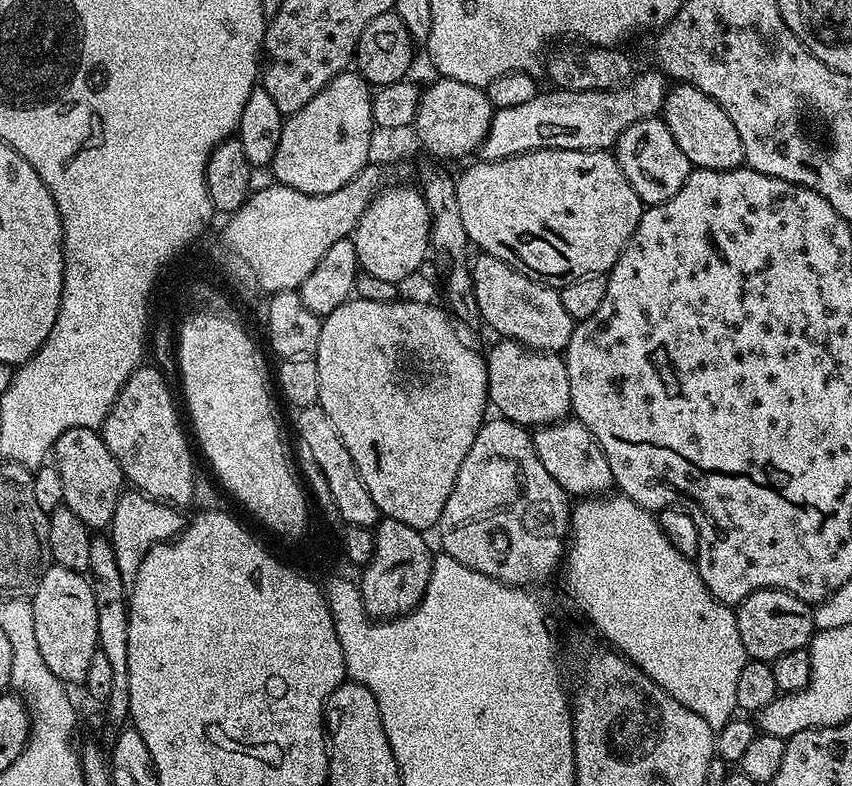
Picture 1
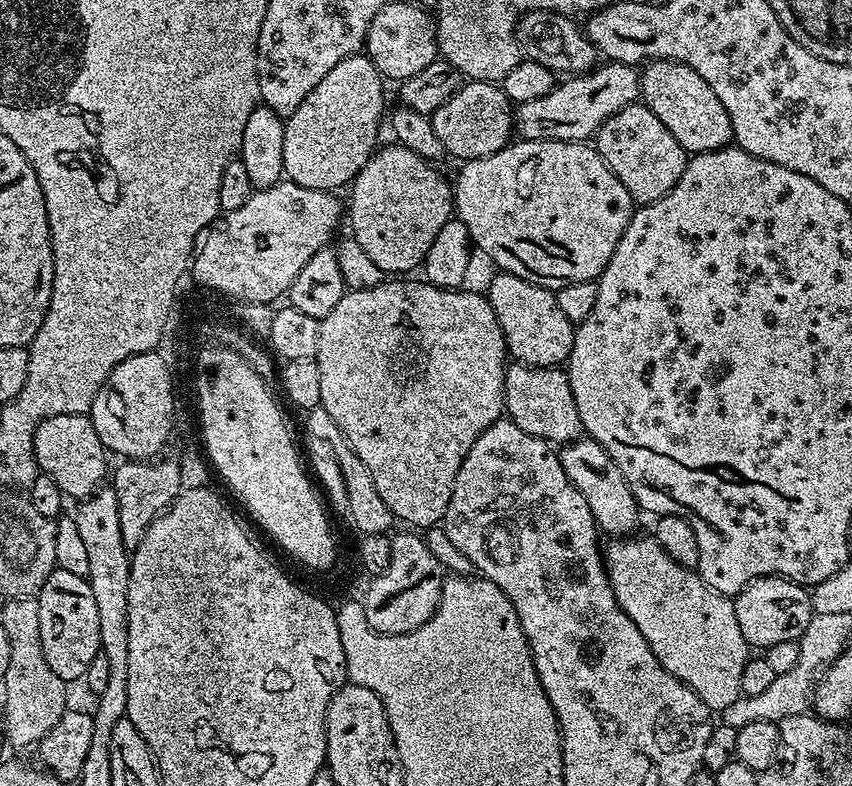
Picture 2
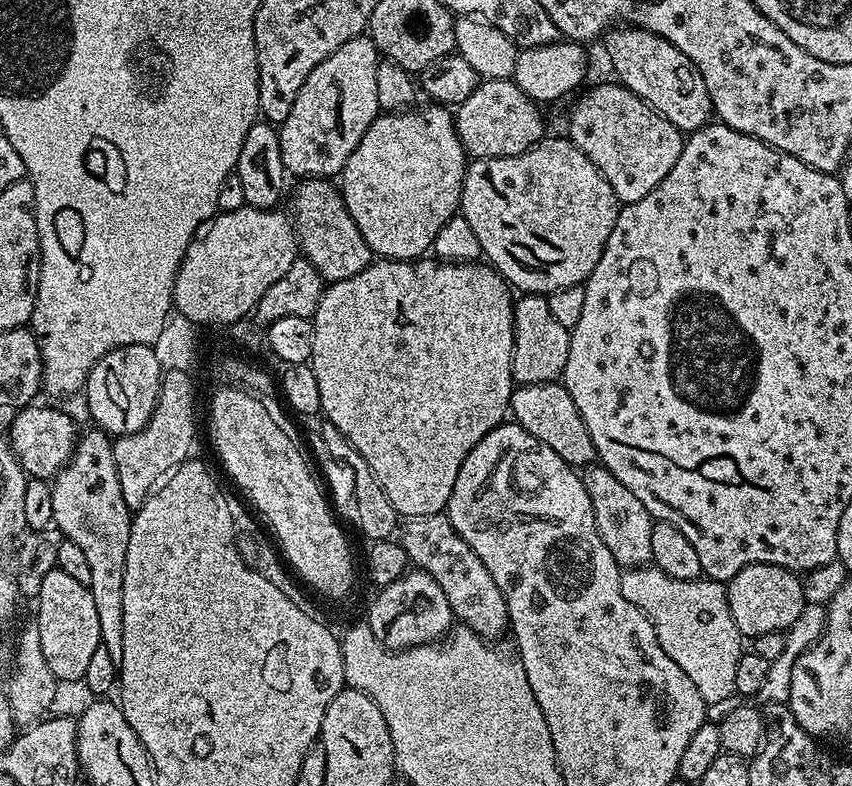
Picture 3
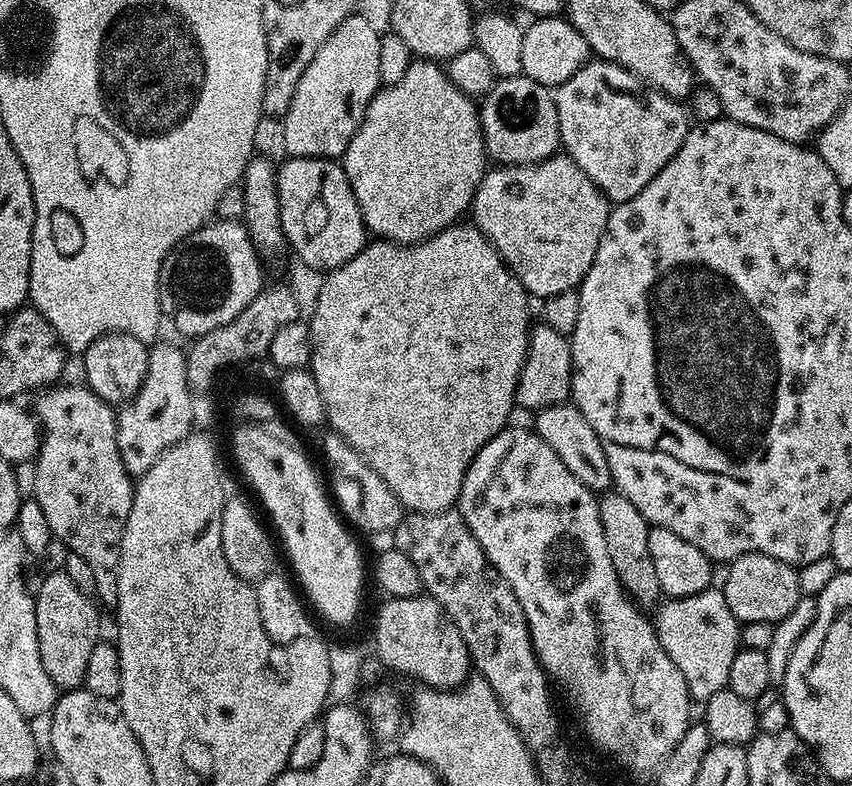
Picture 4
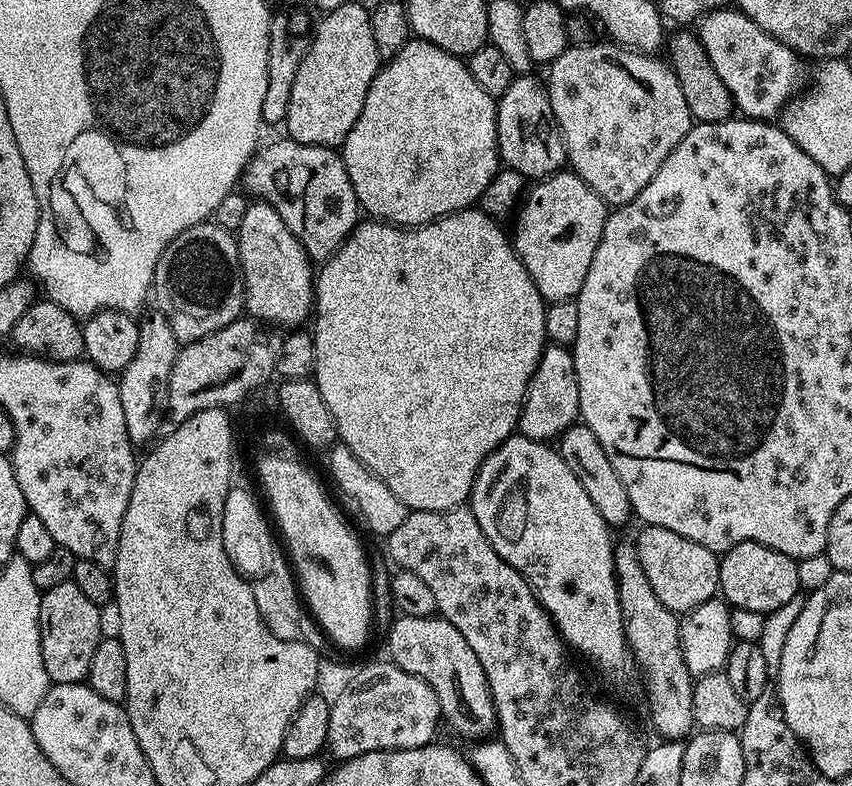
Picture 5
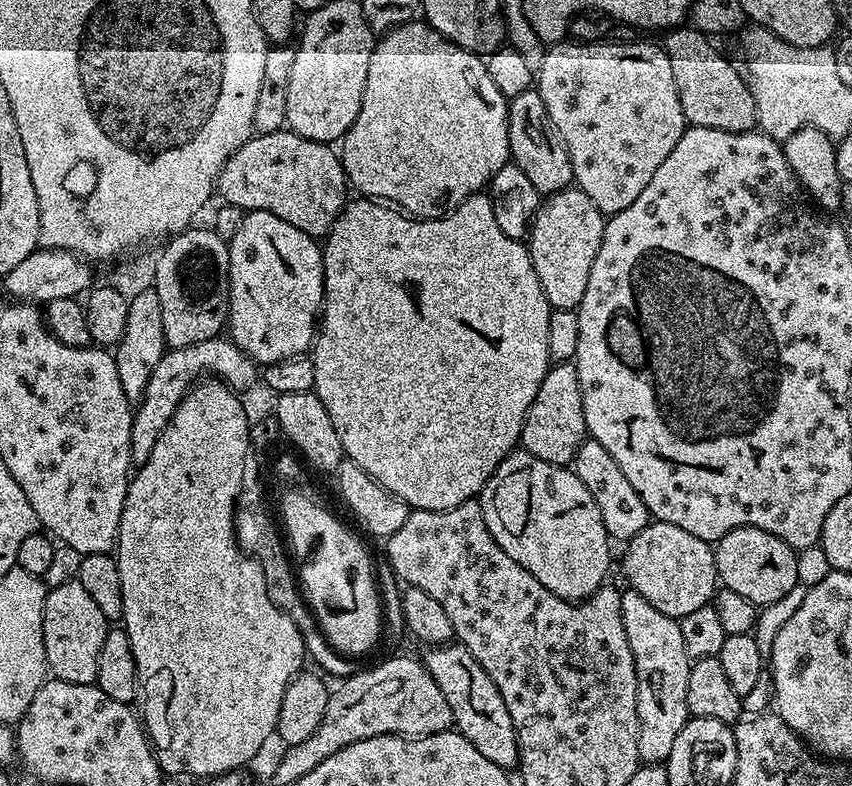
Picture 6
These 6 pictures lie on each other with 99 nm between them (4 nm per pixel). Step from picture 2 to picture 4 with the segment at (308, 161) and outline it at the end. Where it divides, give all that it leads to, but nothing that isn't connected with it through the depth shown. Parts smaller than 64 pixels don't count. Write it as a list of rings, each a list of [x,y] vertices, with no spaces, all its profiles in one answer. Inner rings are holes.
[[[359,14],[348,16],[318,46],[318,54],[310,58],[310,66],[298,78],[298,90],[294,90],[294,98],[290,101],[290,110],[282,118],[284,124],[284,148],[289,157],[301,156],[302,158],[326,158],[336,160],[343,157],[344,151],[350,146],[358,126],[363,122],[366,110],[374,98],[374,94],[380,91],[380,75],[378,74],[378,46],[381,33],[376,31],[365,18]]]

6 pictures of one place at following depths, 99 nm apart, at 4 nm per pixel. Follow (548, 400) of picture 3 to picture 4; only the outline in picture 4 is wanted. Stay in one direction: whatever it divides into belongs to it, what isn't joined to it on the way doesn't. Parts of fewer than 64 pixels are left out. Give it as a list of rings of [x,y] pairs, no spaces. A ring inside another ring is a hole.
[[[565,402],[542,408],[535,413],[534,420],[536,435],[542,438],[542,442],[546,442],[546,446],[550,446],[550,450],[554,450],[554,454],[558,454],[558,458],[562,458],[566,470],[570,470],[574,478],[578,478],[597,494],[603,494],[613,487],[610,462],[606,462],[606,450],[602,450],[602,442],[598,434],[594,434],[594,426],[586,422],[586,414],[582,414],[582,410],[578,410],[575,404]]]

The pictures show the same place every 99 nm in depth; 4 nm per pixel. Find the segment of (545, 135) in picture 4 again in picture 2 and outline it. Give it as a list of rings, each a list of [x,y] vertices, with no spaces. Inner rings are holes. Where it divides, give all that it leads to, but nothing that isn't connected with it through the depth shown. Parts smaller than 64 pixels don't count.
[[[468,80],[460,89],[438,106],[431,117],[432,129],[442,142],[447,155],[457,156],[457,161],[486,158],[502,150],[514,136],[514,105],[499,83],[490,80]]]

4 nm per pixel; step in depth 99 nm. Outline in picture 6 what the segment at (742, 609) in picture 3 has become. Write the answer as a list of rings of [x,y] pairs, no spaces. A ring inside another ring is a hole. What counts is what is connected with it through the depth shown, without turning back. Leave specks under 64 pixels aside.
[[[735,528],[722,539],[715,541],[716,575],[723,587],[750,598],[758,606],[778,602],[798,584],[797,549],[792,548],[782,538],[757,528]]]

